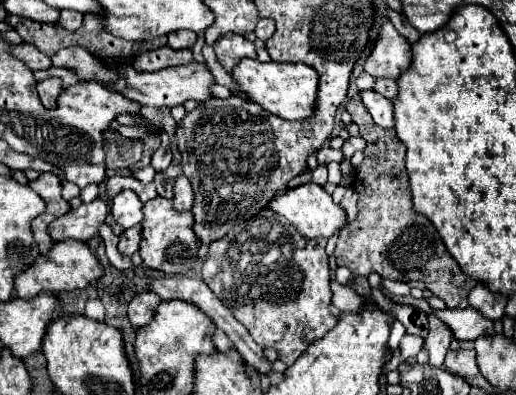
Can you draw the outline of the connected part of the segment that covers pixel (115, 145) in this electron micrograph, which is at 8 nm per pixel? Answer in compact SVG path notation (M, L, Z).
M105 131L105 153L107 153L107 169L121 171L135 165L141 159L143 147L135 139L121 137L115 131Z

